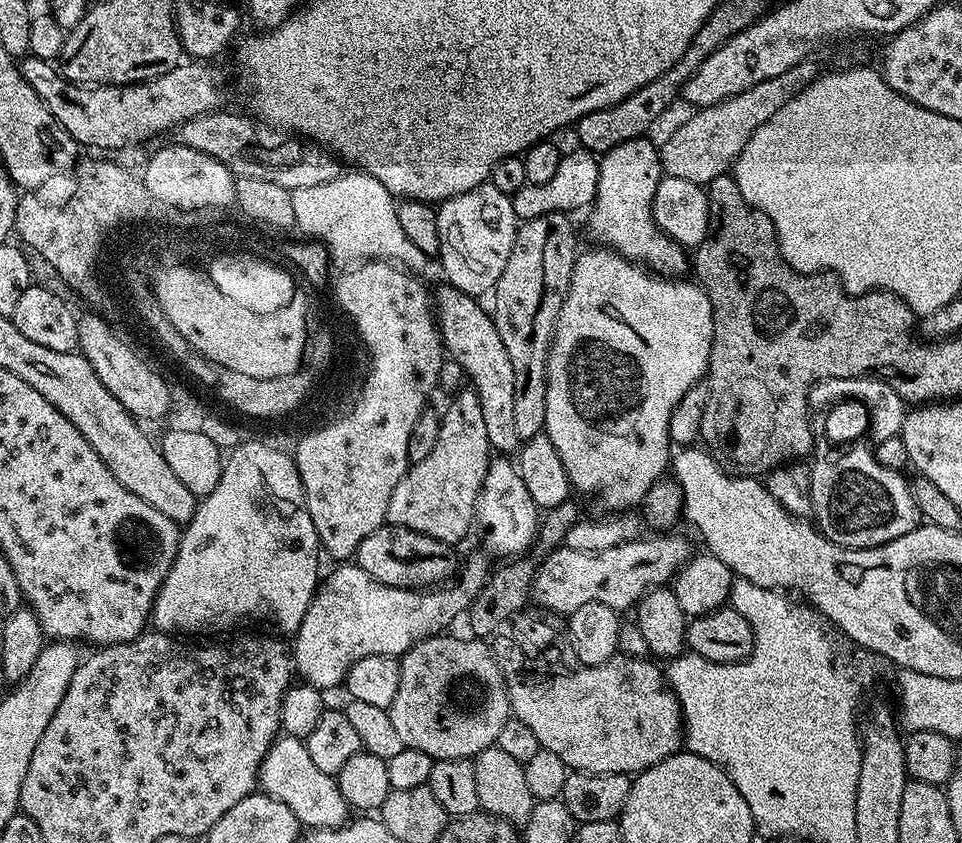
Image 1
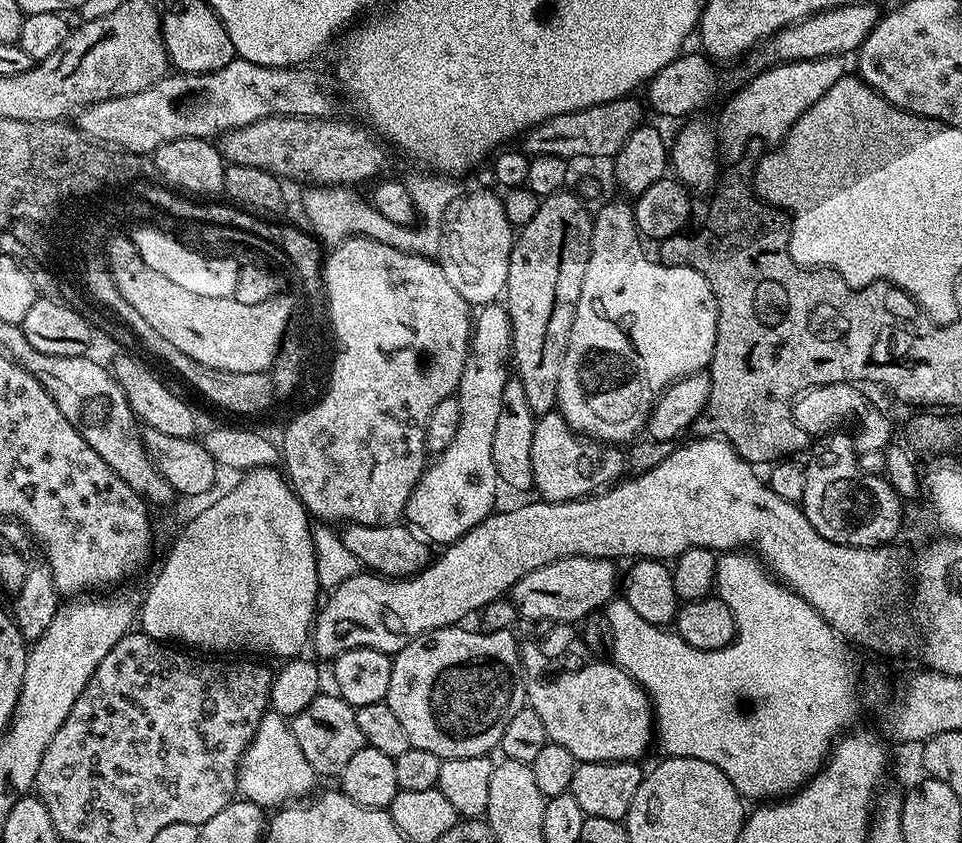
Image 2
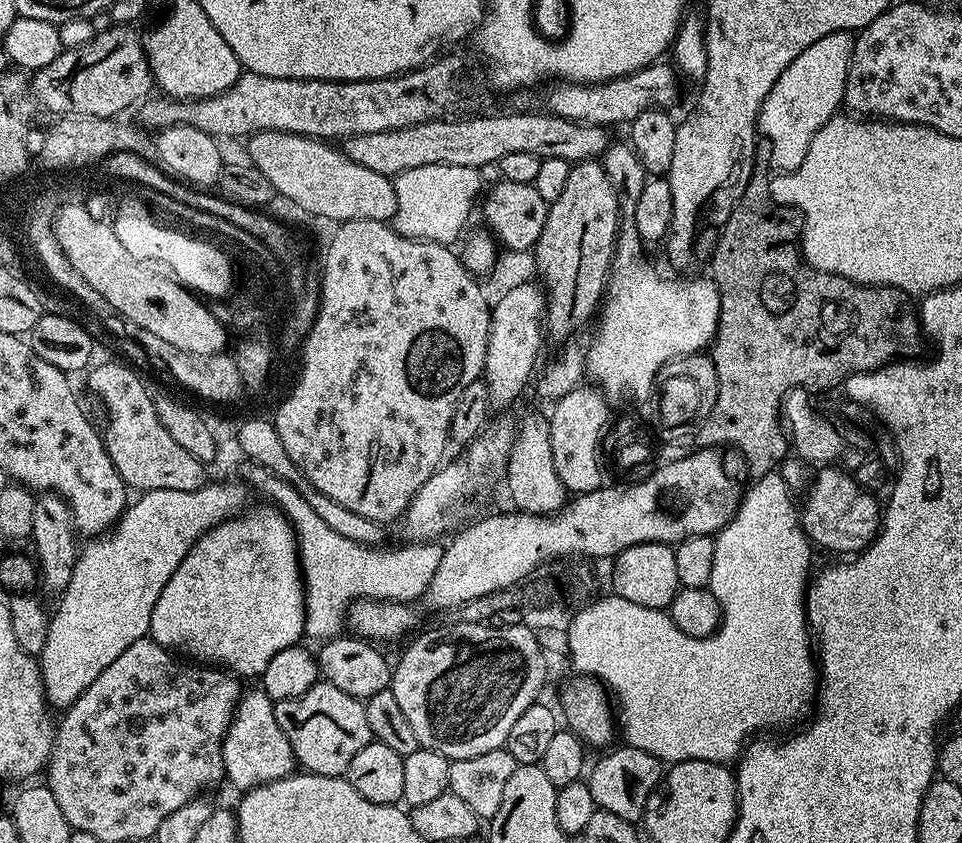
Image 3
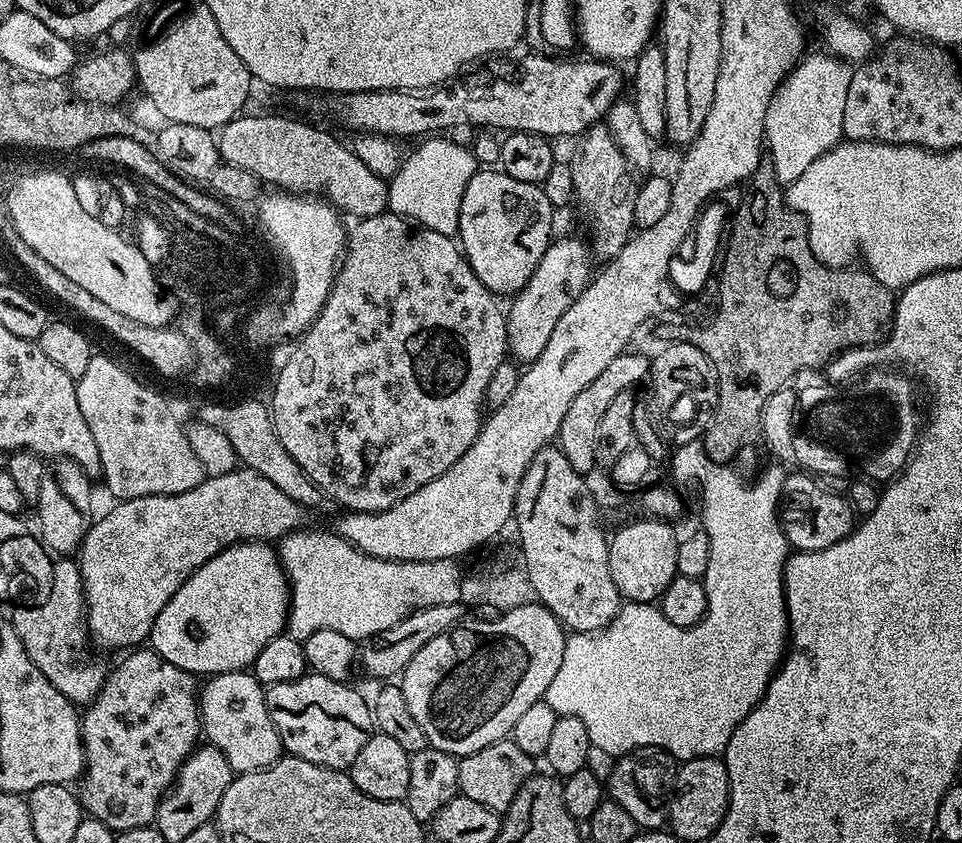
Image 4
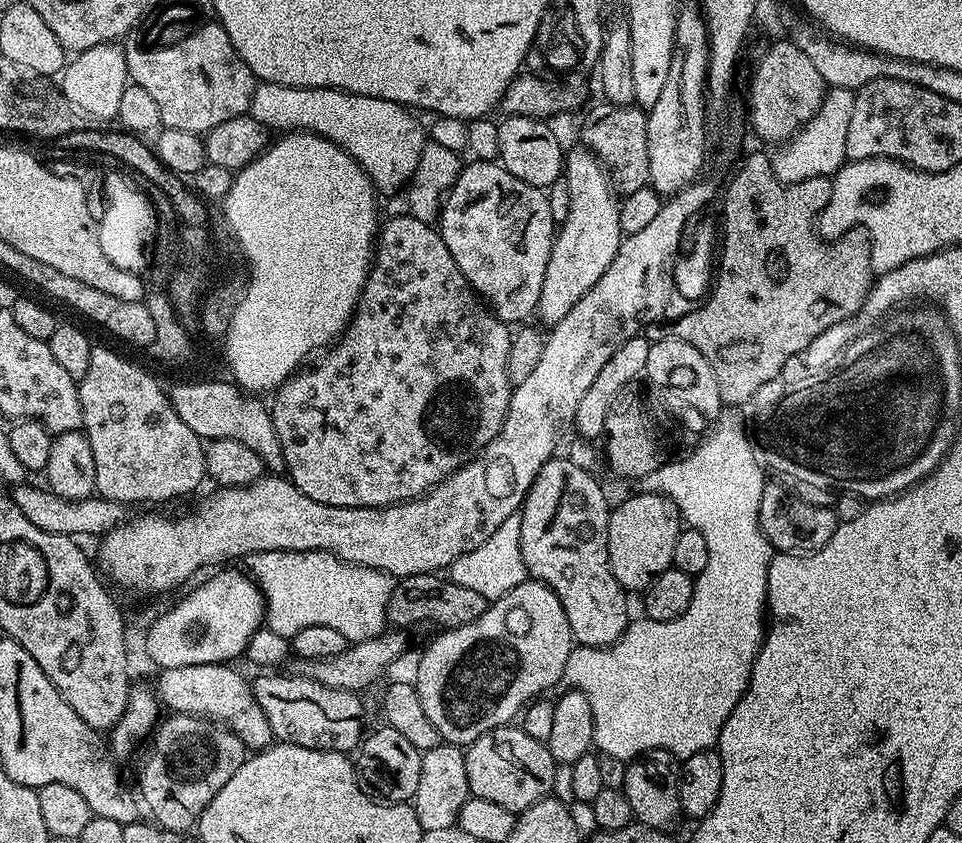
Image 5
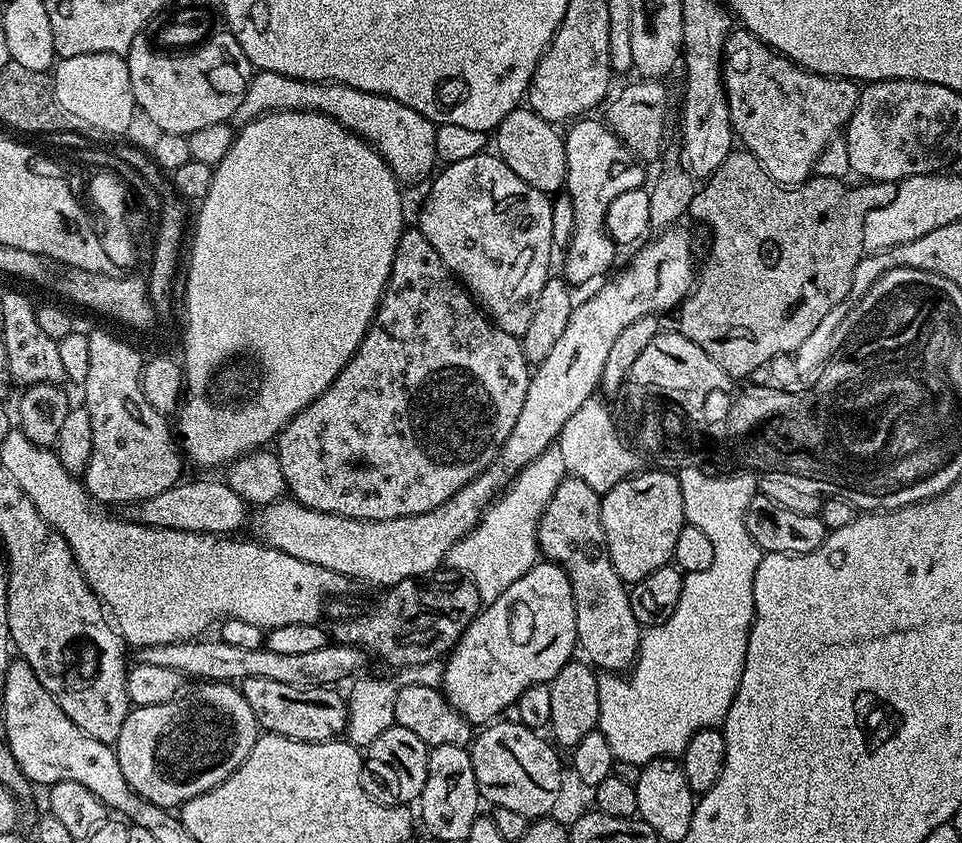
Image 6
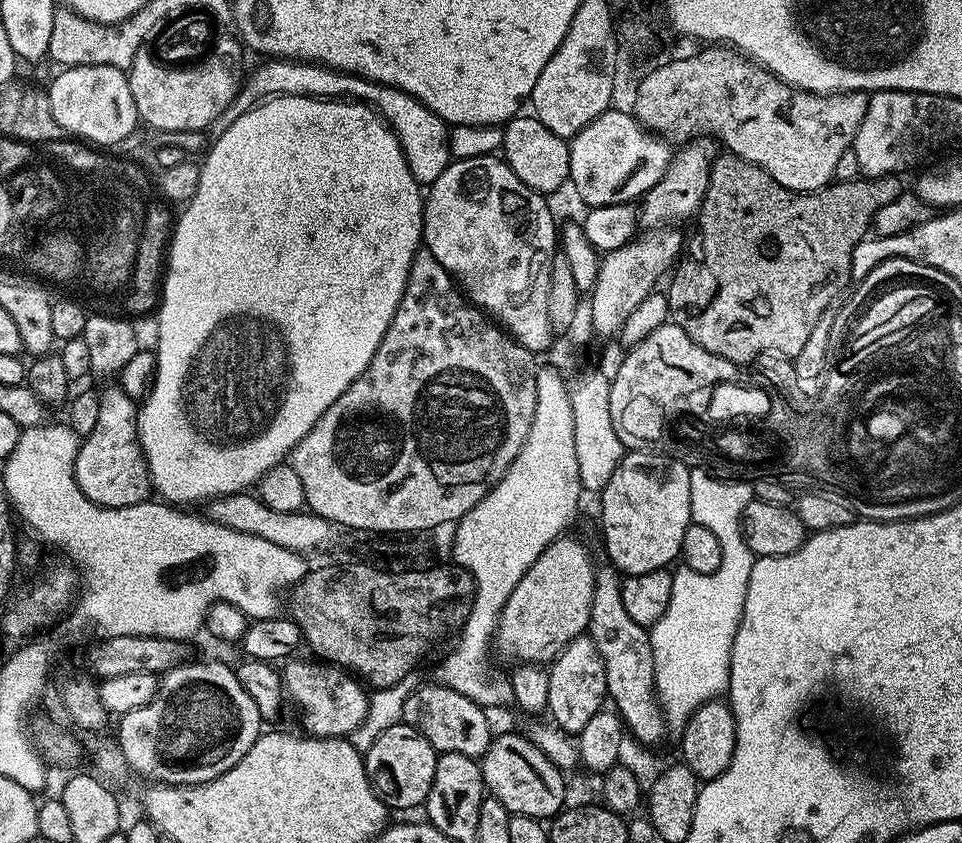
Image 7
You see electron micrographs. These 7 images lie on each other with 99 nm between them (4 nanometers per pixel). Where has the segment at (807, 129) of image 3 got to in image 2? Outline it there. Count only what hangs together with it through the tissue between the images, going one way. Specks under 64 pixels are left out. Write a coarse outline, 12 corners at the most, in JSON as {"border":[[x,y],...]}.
{"border":[[839,56],[757,71],[721,114],[719,147],[783,141],[846,74]]}

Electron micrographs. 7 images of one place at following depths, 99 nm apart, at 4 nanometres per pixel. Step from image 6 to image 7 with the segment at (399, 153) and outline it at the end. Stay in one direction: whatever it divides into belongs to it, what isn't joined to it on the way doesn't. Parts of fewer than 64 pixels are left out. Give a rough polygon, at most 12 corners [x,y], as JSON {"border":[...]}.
{"border":[[268,58],[210,126],[218,137],[274,96],[347,98],[396,133],[430,186],[452,160],[499,153],[504,129],[448,124],[397,88]]}

